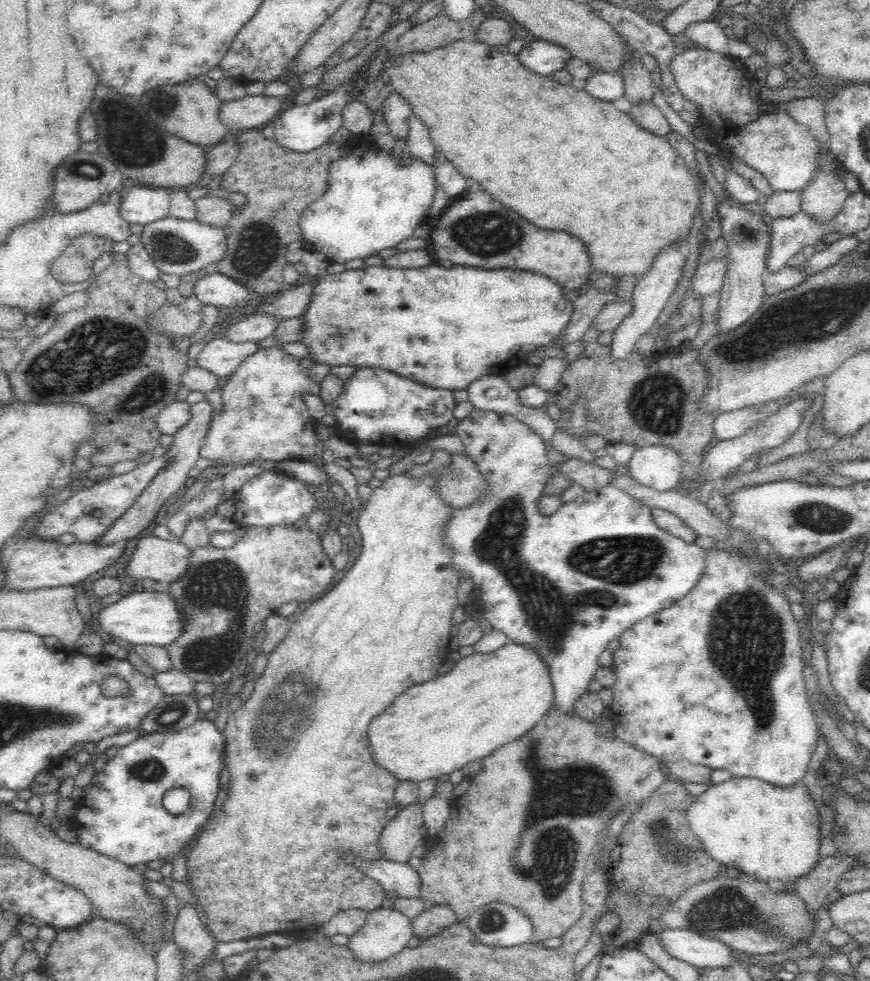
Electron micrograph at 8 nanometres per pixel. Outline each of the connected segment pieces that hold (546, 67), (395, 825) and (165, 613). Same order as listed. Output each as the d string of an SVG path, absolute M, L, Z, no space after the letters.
M535 39L518 52L521 63L528 71L542 76L551 76L565 68L565 62L572 57L559 44Z
M418 801L400 810L395 818L379 835L378 846L383 850L385 861L400 863L408 862L412 857L412 850L422 841L423 835L420 828L423 826L423 807Z
M134 592L117 602L104 606L98 612L98 625L102 632L134 645L154 644L167 647L174 642L183 629L180 612L166 592Z

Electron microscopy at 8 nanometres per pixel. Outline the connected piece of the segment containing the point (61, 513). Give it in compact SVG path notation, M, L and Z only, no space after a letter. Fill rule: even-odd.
M163 454L154 457L149 462L139 464L136 468L120 475L106 476L95 481L91 487L80 488L68 496L60 506L56 506L52 512L48 512L34 526L32 533L44 539L58 539L62 534L70 533L76 537L76 541L83 543L98 542L98 538L118 520L140 496L140 493L148 486L148 483L167 465L169 456Z

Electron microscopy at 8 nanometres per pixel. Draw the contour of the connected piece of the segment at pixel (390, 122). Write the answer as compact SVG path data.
M390 90L390 96L381 104L381 113L387 122L389 133L393 136L393 140L408 140L408 118L413 115L410 103L398 96L396 91Z

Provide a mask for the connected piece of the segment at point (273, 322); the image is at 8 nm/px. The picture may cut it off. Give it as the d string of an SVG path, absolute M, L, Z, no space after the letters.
M251 315L228 325L224 337L236 343L258 343L272 335L282 318L272 315Z

